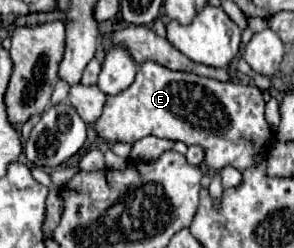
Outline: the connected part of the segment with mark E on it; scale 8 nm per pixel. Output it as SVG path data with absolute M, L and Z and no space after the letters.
M143 62L137 68L135 80L131 86L127 86L121 94L107 96L107 102L103 106L101 116L97 122L93 122L93 128L99 138L105 142L137 142L149 134L157 138L167 138L167 140L181 140L187 146L199 144L205 148L205 164L209 172L215 172L219 168L225 168L227 164L235 166L237 170L245 170L253 164L253 156L257 152L267 152L269 150L269 140L271 140L271 130L269 124L265 122L263 116L265 110L265 100L259 88L255 86L245 86L237 82L219 82L211 80L205 76L197 76L191 72L175 72L169 70L157 62Z

